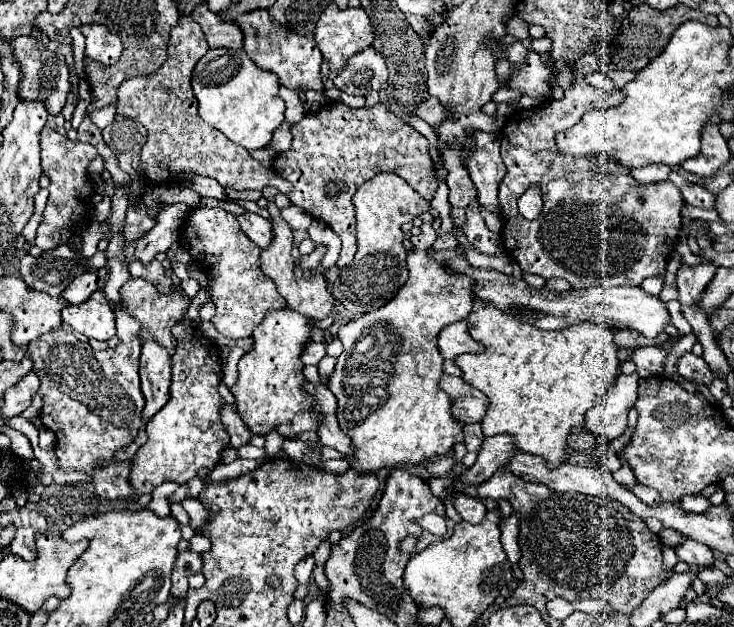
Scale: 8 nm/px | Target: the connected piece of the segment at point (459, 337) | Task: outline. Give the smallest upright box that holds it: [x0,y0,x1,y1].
[439,322,483,358]

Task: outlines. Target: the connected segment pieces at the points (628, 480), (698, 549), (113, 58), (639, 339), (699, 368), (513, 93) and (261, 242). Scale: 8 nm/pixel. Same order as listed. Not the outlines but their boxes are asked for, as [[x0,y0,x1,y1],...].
[[611,460,637,486],[675,538,713,566],[81,24,121,66],[615,328,669,350],[677,352,713,384],[493,86,521,104],[237,212,271,248]]

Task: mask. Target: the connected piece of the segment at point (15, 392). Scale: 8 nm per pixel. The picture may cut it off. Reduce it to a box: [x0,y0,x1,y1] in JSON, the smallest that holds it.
[1,372,39,420]

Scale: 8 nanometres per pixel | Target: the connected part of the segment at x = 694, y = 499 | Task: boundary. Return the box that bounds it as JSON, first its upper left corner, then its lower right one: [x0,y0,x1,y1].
[681,494,711,514]

